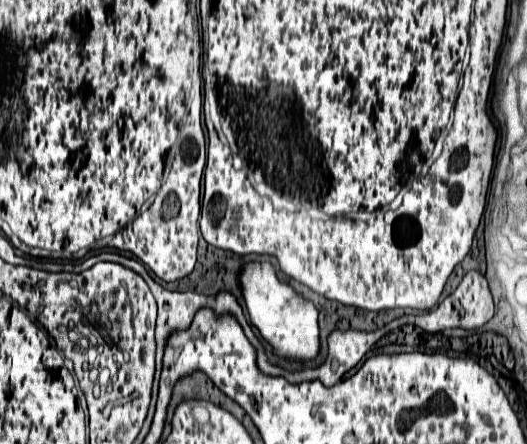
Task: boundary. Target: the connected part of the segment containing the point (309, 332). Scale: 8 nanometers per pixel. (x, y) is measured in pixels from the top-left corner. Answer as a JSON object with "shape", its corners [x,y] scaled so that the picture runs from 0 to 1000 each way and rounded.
{"shape":[[[471,592],[455,619],[455,637],[474,727],[497,750],[497,759],[520,782],[528,800],[558,809],[596,809],[603,800],[603,700],[592,678],[573,673],[554,646],[528,633],[512,592]]]}

